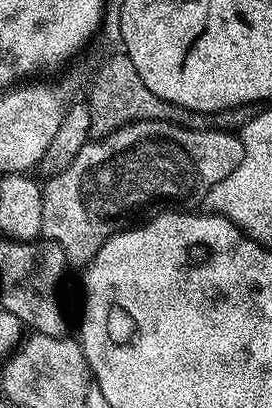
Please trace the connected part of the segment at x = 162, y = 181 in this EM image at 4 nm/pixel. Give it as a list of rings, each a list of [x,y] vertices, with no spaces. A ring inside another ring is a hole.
[[[138,121],[132,125],[123,125],[117,131],[113,131],[109,135],[88,140],[87,144],[81,147],[81,151],[77,151],[73,163],[69,163],[69,167],[65,167],[65,171],[54,174],[54,176],[48,180],[51,182],[49,182],[48,185],[44,184],[42,186],[43,206],[41,207],[40,225],[42,236],[48,241],[59,244],[68,262],[73,263],[73,261],[80,261],[80,263],[86,263],[94,257],[95,252],[97,252],[114,233],[120,233],[123,229],[142,222],[145,217],[143,212],[147,212],[147,215],[154,215],[170,210],[172,207],[190,206],[187,204],[189,204],[194,197],[202,198],[205,191],[210,189],[211,186],[221,183],[221,179],[225,179],[225,175],[237,171],[237,163],[241,163],[242,158],[243,138],[234,132],[222,133],[216,129],[197,131],[196,129],[186,129],[180,125],[170,125],[167,121]]]

